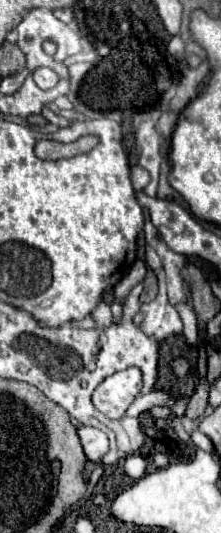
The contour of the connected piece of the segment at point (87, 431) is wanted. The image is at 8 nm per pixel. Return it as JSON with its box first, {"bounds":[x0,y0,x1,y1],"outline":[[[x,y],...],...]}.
{"bounds":[78,427,108,463],"outline":[[[80,427],[78,437],[82,441],[84,453],[90,461],[100,463],[100,459],[108,453],[108,437],[104,431],[94,429],[94,427]]]}

